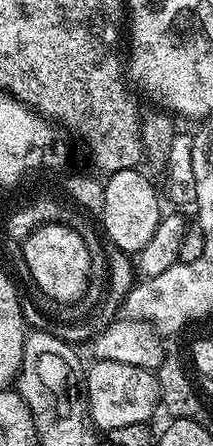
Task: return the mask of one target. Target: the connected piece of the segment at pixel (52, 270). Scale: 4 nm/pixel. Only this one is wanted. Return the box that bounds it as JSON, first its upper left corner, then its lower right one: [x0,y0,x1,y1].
[20,224,90,303]

